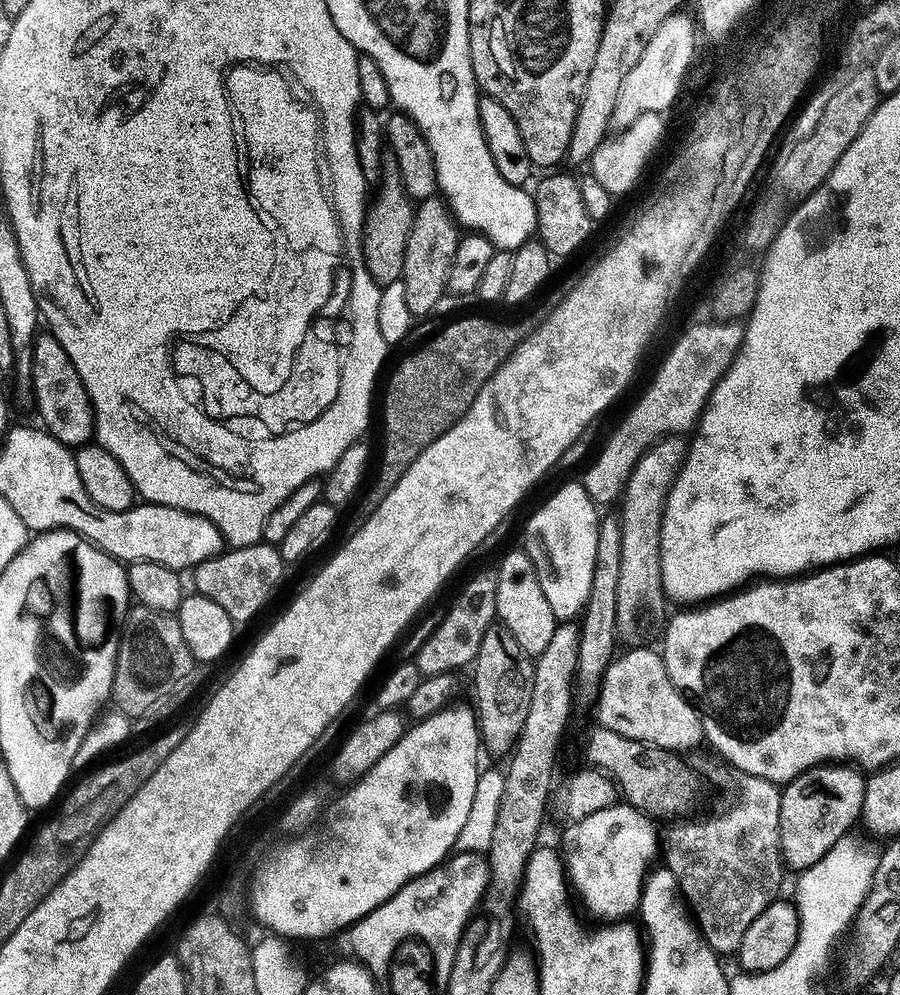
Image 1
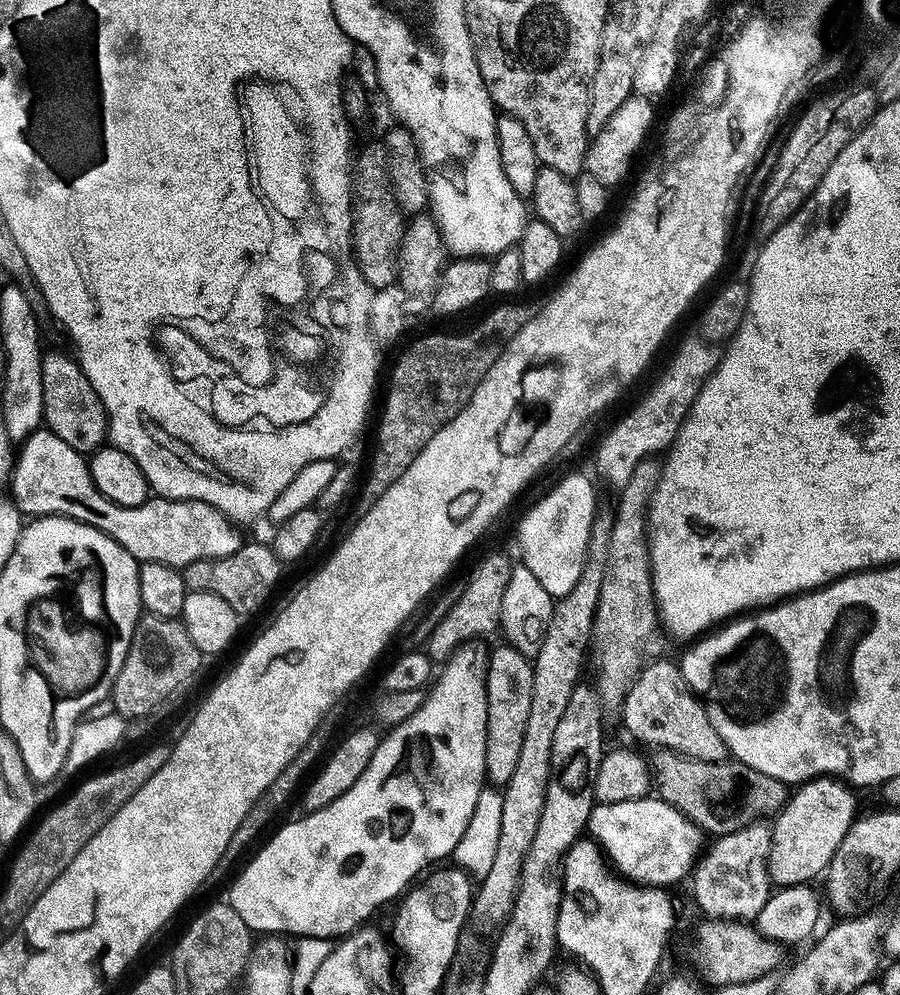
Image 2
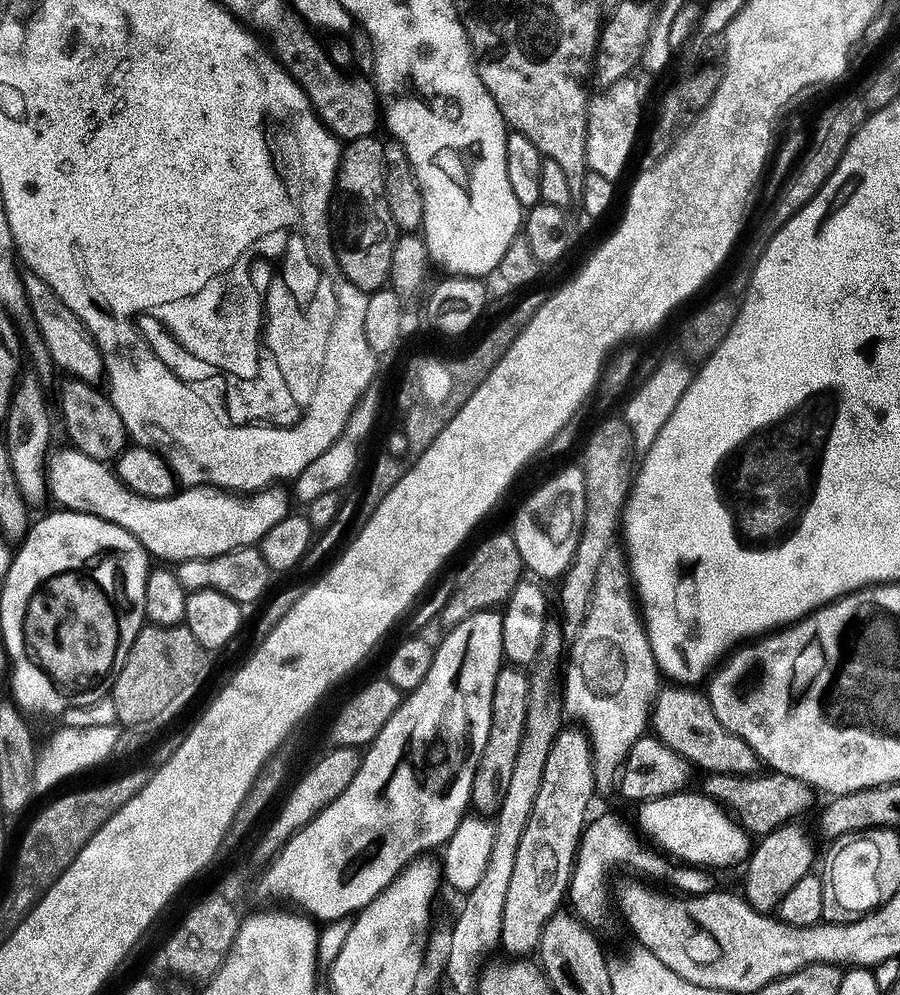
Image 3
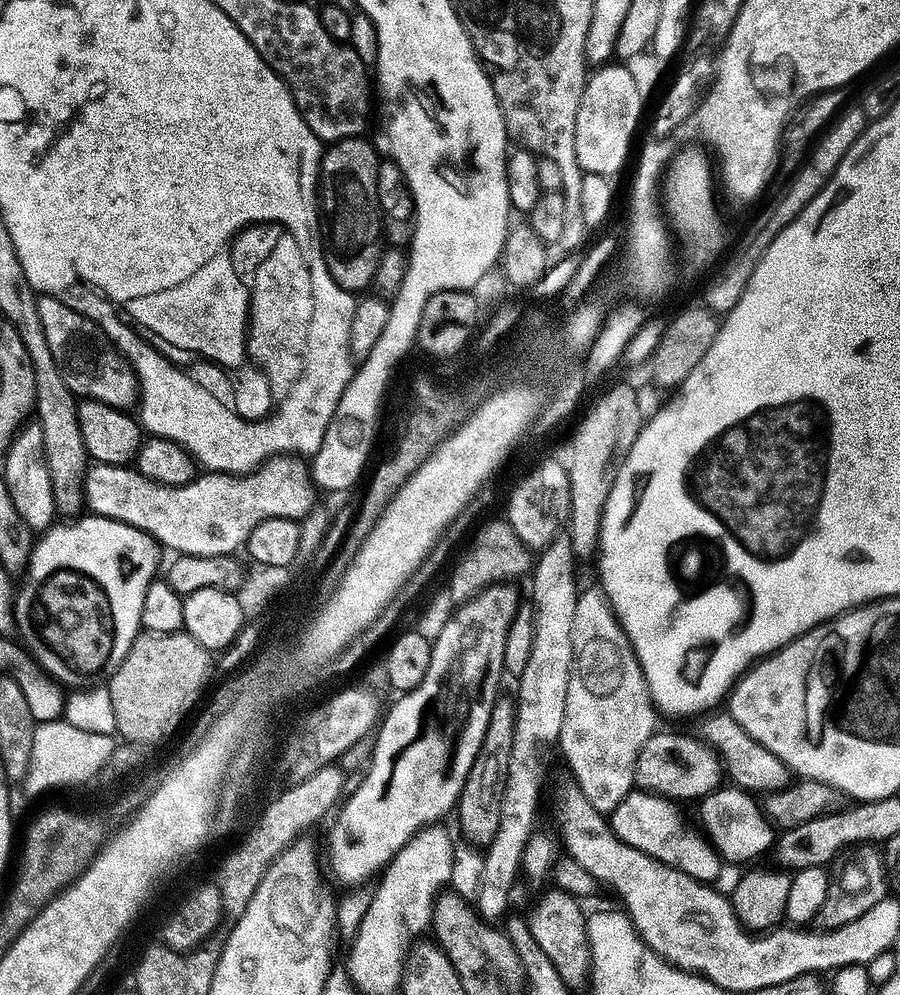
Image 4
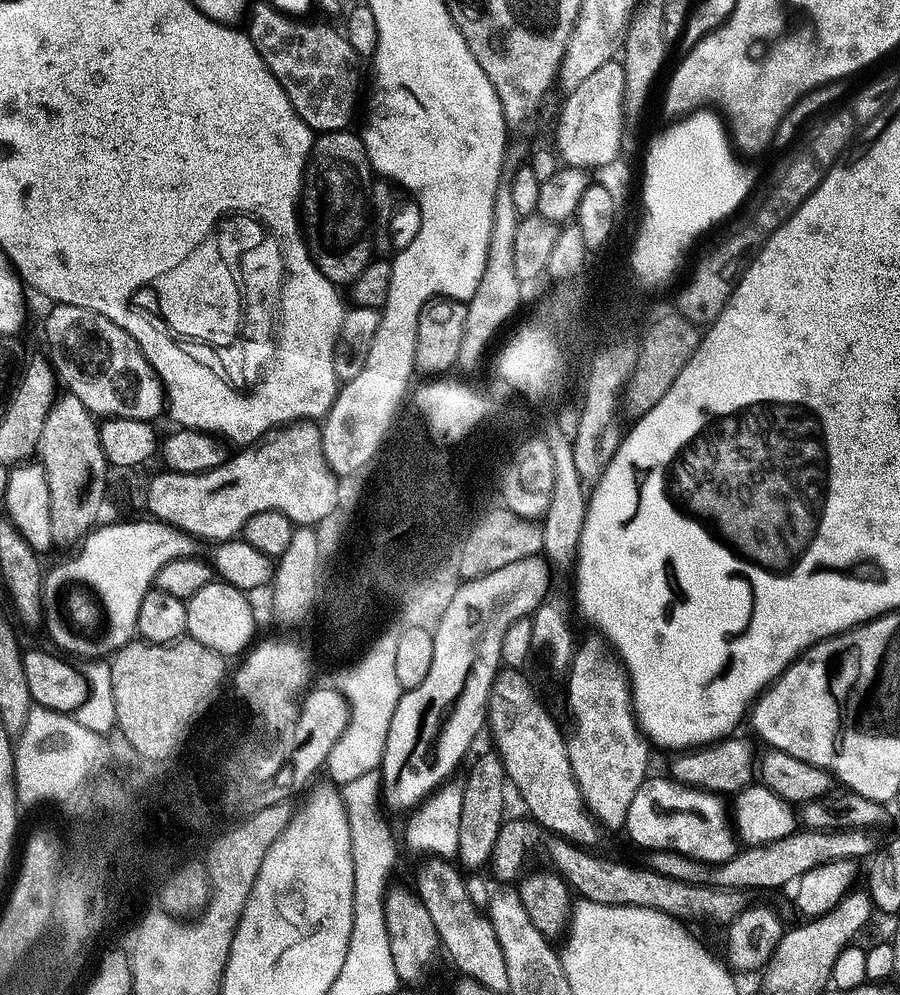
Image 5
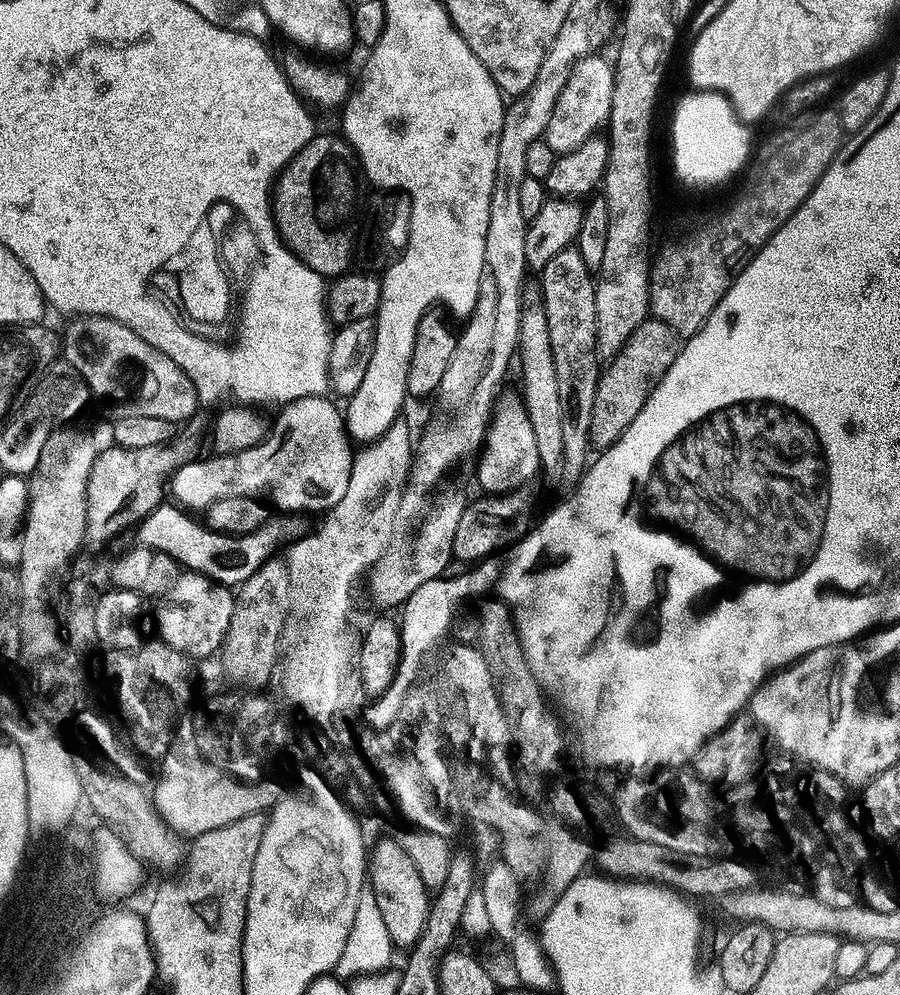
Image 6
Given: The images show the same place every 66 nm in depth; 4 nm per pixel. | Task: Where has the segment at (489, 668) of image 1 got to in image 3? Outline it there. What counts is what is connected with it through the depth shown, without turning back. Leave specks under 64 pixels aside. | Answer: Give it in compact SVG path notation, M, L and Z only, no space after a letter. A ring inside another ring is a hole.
M505 666L496 679L494 694L492 695L490 738L486 741L486 750L482 750L482 754L480 755L478 774L474 778L474 790L472 791L472 808L485 817L492 818L499 813L502 802L506 798L506 790L510 790L510 778L514 778L514 766L518 763L518 750L522 750L522 738L526 732L531 685L532 681L529 673L525 669L515 666Z

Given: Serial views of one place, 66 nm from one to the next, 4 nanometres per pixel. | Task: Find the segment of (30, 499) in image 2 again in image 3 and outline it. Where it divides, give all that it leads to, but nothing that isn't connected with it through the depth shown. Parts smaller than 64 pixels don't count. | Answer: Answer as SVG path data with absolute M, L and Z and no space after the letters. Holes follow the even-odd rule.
M71 446L48 457L48 491L61 509L102 518L122 526L160 562L214 558L236 549L255 547L270 529L289 516L291 497L277 486L251 496L239 496L219 488L198 487L177 491L165 500L151 500L129 490L107 463L94 461Z

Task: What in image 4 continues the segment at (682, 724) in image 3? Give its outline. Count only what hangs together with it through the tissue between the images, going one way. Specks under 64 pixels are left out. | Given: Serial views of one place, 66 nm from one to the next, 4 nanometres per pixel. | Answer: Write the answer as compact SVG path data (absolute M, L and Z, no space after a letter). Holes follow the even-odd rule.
M708 714L703 717L702 721L704 721L704 725L701 726L700 733L698 733L699 739L716 751L724 764L727 777L735 787L753 794L761 794L760 792L771 794L781 792L782 789L793 783L794 773L778 757L770 754L770 750L766 750L766 746L754 742L754 738L750 738L750 734L746 734L746 730L742 730L742 726L738 726L738 722L734 722L731 716Z

